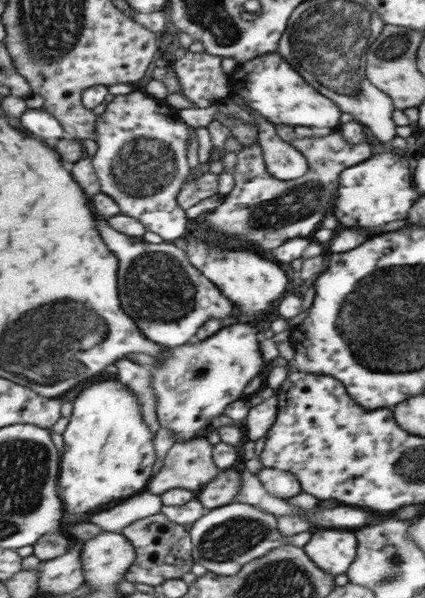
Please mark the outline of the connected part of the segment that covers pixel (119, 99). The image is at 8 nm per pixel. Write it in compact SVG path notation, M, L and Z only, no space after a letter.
M137 87L128 94L114 96L106 104L104 112L97 116L96 133L93 134L97 150L90 159L99 190L117 203L121 214L136 218L145 230L155 232L166 242L175 243L175 238L179 238L187 226L187 218L175 202L175 194L189 174L185 160L187 127L164 100L153 99Z

